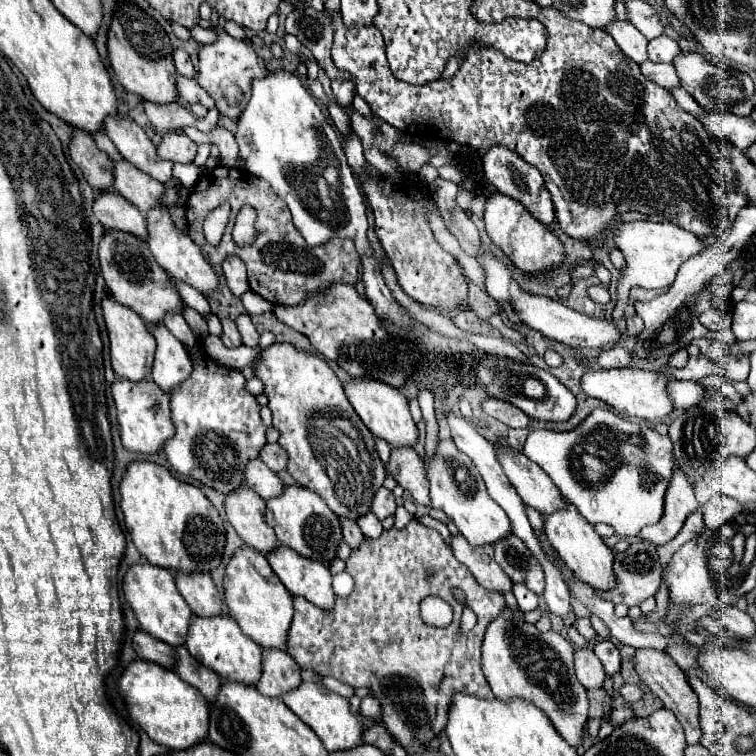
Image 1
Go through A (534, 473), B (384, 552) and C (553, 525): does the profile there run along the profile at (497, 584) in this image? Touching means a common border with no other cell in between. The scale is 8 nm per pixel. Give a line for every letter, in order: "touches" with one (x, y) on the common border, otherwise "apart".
A: apart
B: touches (471, 573)
C: apart

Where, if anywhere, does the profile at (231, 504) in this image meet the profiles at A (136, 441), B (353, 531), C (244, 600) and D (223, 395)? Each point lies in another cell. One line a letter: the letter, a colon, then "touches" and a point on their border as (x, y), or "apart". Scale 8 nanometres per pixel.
A: apart
B: apart
C: touches (256, 550)
D: touches (234, 490)

